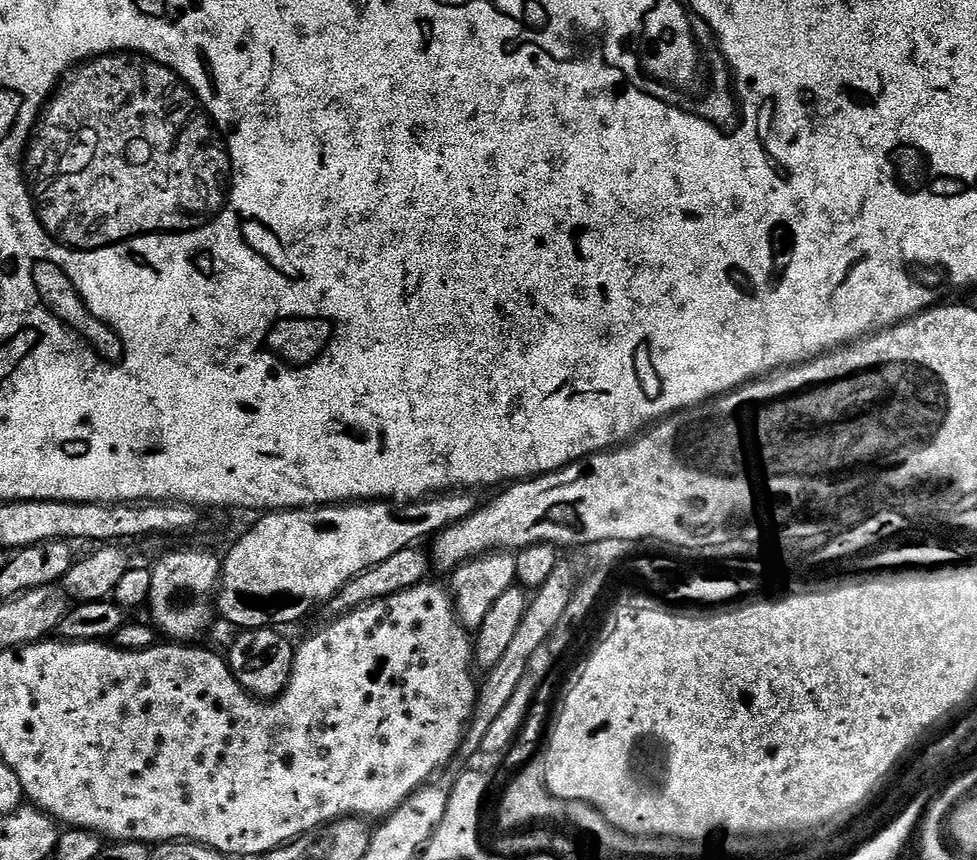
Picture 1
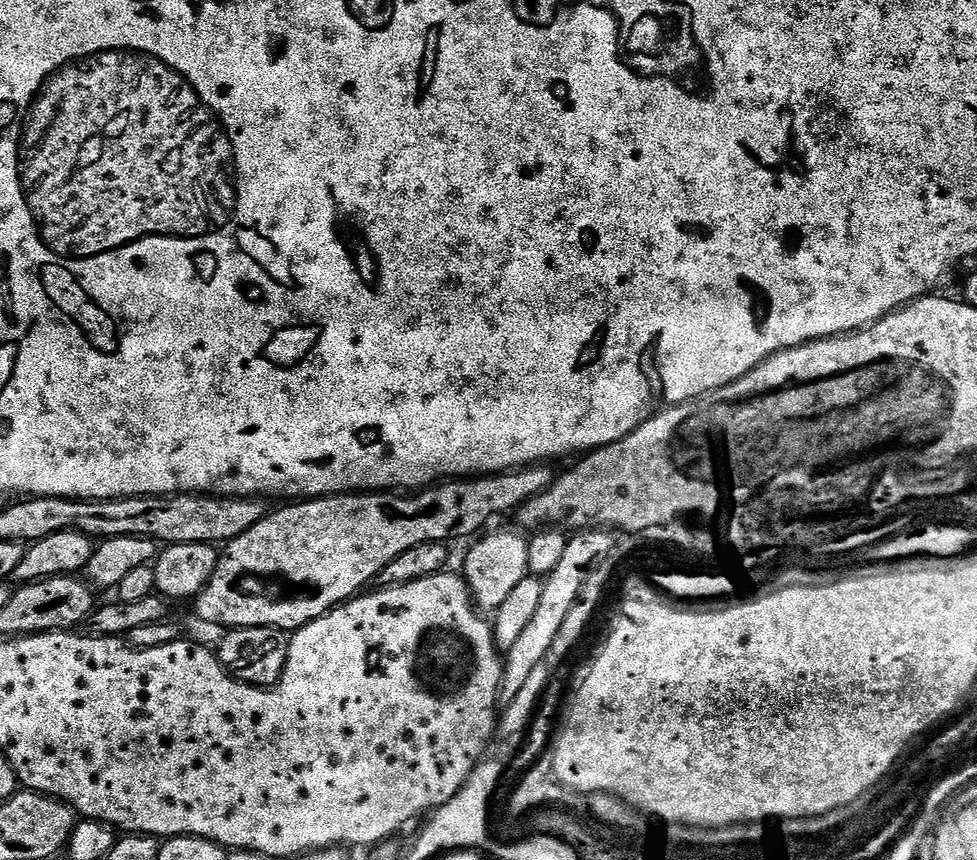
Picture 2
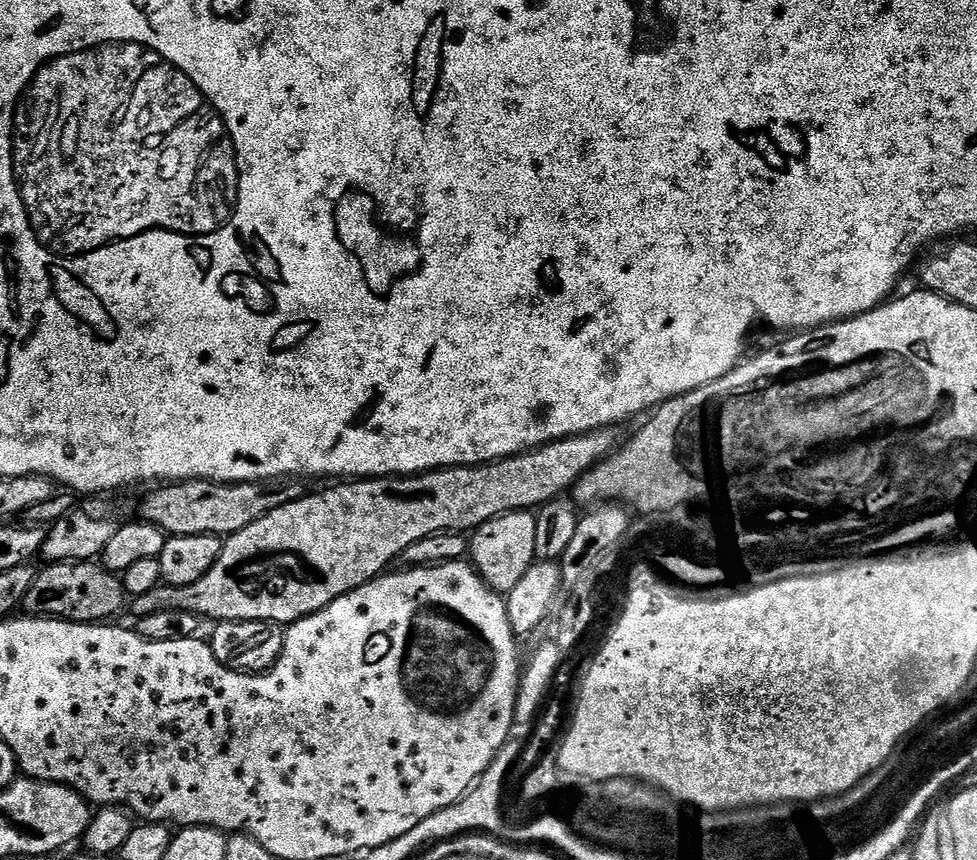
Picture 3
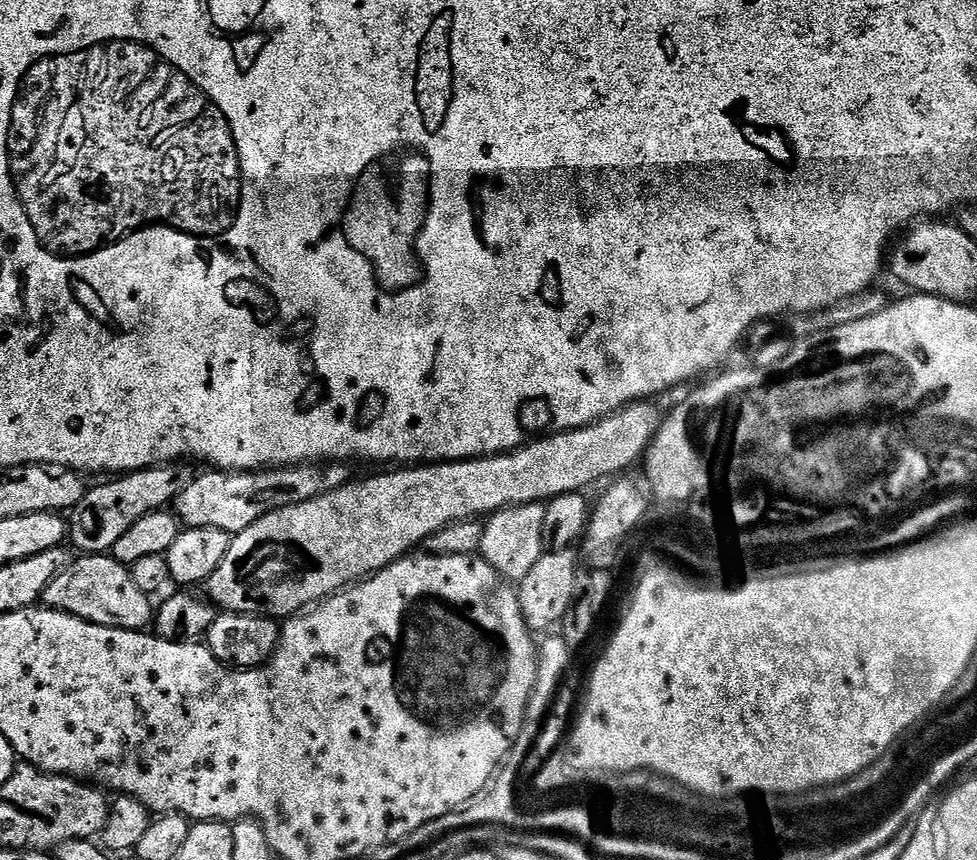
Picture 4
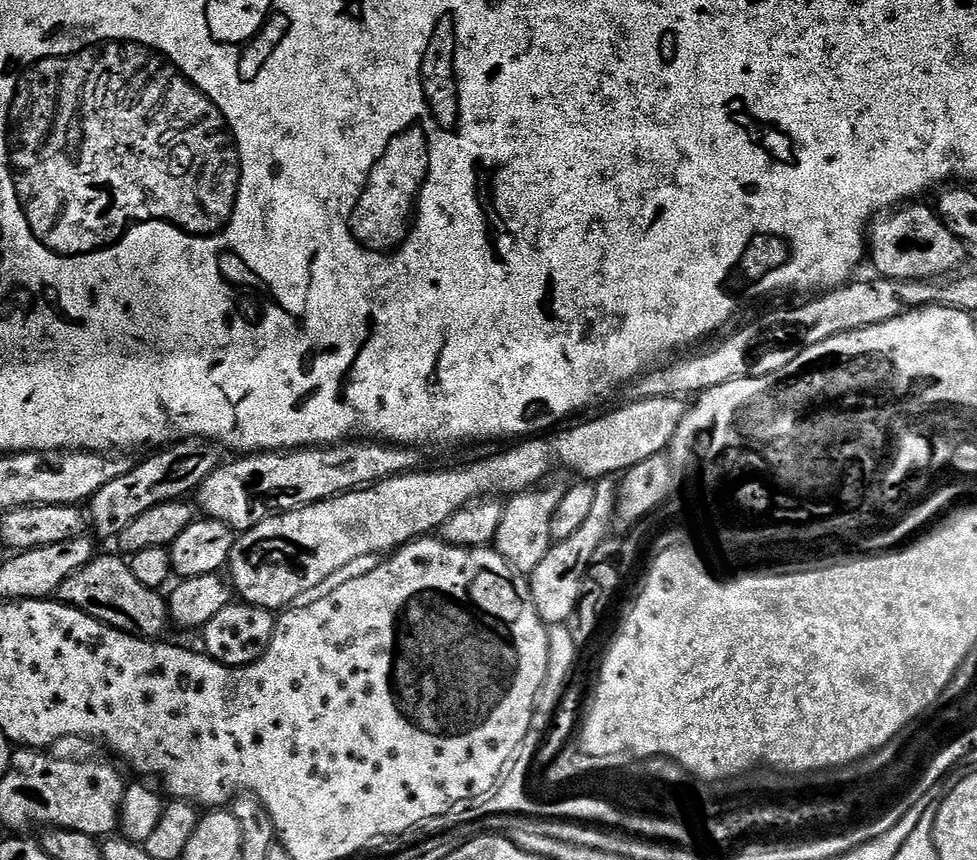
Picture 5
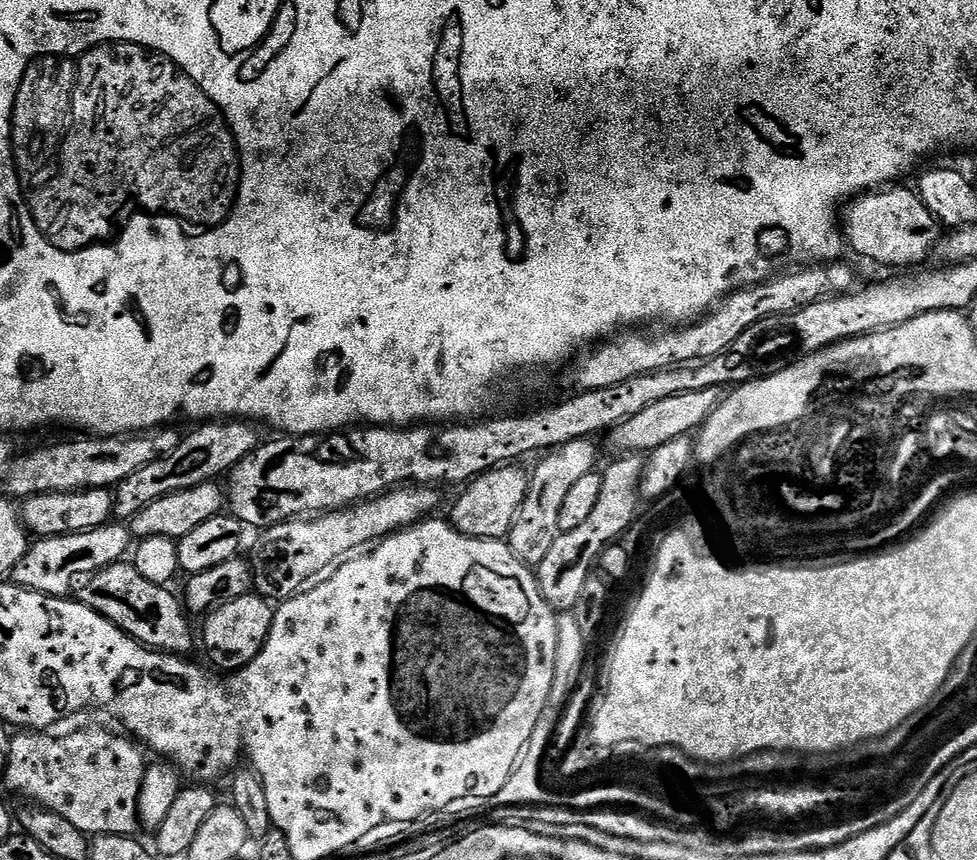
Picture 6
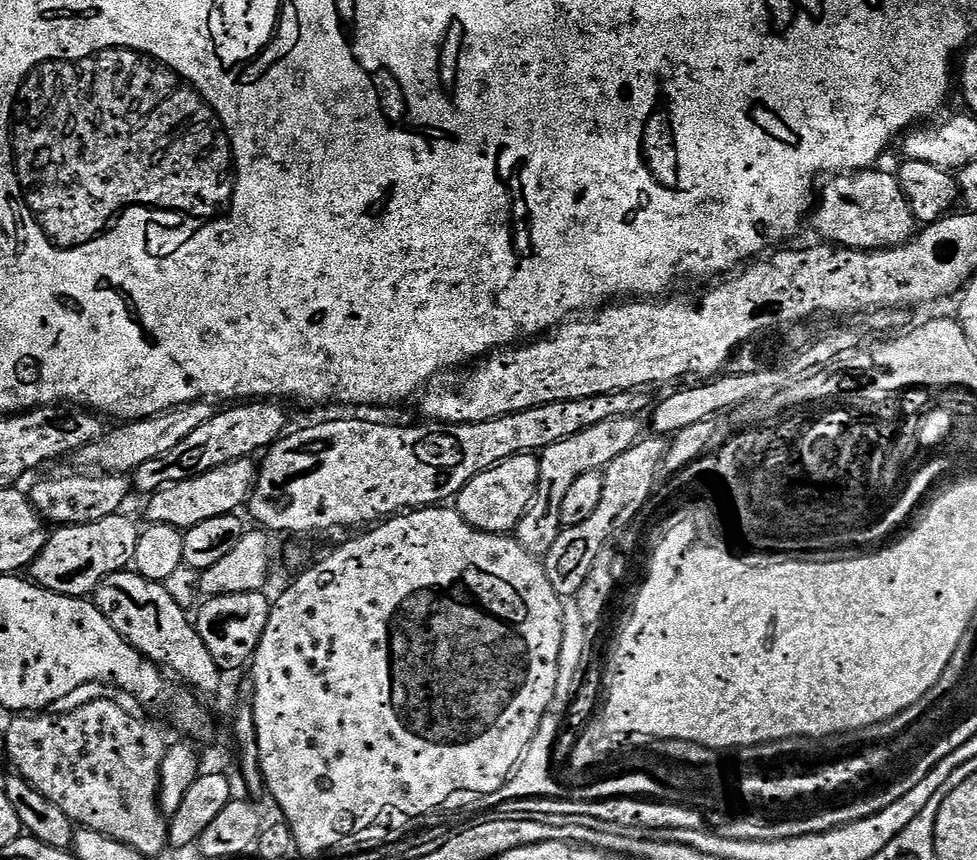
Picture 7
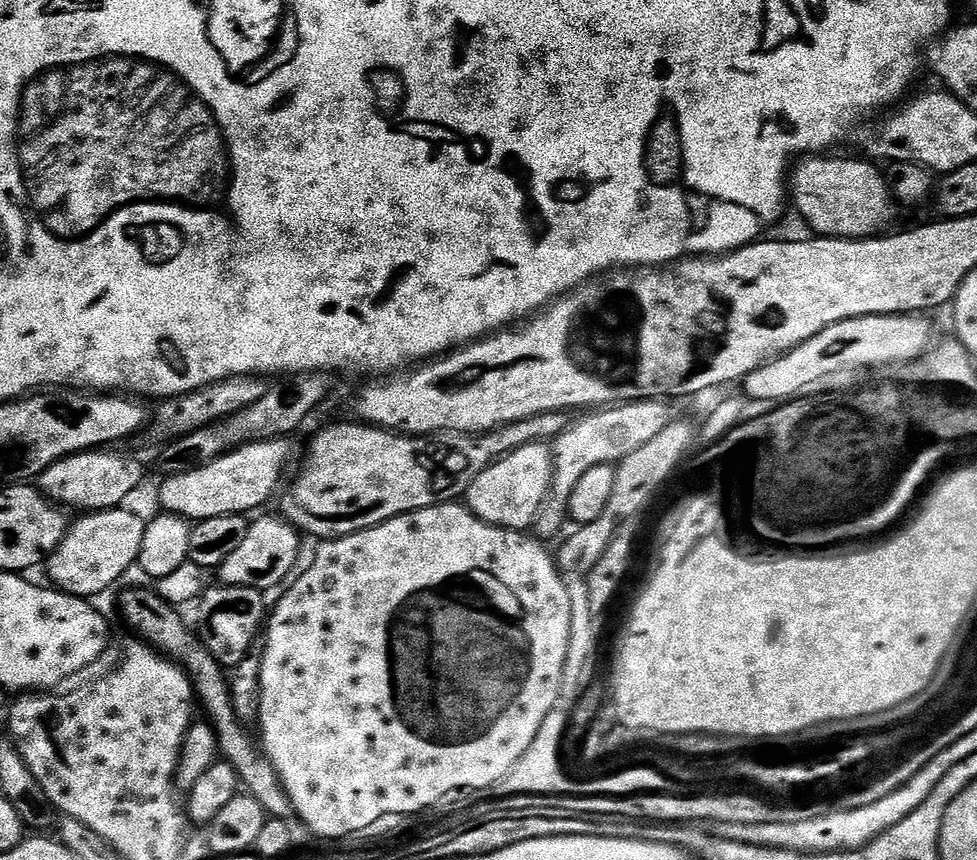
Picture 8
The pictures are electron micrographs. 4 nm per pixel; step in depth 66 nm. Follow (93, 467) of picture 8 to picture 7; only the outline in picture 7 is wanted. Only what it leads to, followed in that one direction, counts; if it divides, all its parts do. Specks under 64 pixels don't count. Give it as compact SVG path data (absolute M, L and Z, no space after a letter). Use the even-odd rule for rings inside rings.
M80 474L84 476L48 476L40 480L30 491L30 499L36 507L36 513L43 516L45 521L52 526L82 526L90 522L98 522L102 518L110 518L121 511L120 508L128 500L128 495L133 495L134 484L124 474Z

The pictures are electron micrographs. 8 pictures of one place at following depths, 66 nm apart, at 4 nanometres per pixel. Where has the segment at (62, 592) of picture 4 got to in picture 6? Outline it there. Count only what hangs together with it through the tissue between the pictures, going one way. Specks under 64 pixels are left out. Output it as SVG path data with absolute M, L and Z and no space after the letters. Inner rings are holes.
M121 562L106 566L87 577L79 588L78 599L81 604L90 606L90 610L102 614L102 618L114 622L114 626L118 626L140 644L173 654L188 654L191 650L192 628L188 625L189 617L181 597L177 593L175 596L171 587L142 578L135 563Z

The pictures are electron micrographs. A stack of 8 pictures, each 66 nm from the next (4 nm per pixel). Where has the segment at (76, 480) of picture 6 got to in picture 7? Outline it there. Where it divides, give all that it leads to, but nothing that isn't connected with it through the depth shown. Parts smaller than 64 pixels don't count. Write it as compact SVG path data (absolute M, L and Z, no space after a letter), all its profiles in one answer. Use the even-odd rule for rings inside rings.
M205 399L196 400L193 404L185 404L179 408L171 408L153 416L141 416L139 420L121 423L121 428L105 431L103 436L94 442L82 446L74 454L74 460L81 464L81 469L95 470L100 474L132 474L142 462L150 462L153 458L162 458L174 446L180 445L186 437L194 434L198 426L210 422L218 411L215 403Z

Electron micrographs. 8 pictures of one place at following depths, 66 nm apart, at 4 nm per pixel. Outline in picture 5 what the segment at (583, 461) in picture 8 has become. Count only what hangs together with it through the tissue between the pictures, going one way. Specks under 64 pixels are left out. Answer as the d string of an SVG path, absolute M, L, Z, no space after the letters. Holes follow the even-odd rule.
M545 483L526 492L517 492L509 499L512 501L504 504L502 522L498 526L494 547L517 572L531 574L534 566L538 566L538 562L546 558L553 546L550 522L554 518L554 510L558 510L558 502L562 502L566 488L565 485L552 483Z

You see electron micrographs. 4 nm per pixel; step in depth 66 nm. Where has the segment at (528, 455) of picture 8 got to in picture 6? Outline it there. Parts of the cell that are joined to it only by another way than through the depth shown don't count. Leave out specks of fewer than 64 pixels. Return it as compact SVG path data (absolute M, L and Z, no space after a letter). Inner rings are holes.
M501 466L483 472L463 489L452 504L450 523L462 534L483 540L504 540L528 493L530 476L520 466Z

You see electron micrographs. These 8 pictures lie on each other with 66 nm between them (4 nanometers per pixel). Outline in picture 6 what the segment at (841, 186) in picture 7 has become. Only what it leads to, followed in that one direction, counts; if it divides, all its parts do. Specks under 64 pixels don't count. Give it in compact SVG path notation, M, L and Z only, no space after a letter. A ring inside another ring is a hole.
M884 186L863 193L847 205L848 213L846 208L842 216L842 235L851 251L853 248L858 255L876 264L893 264L896 268L931 257L934 242L939 241L942 235L919 195L911 187L900 187L904 186Z

